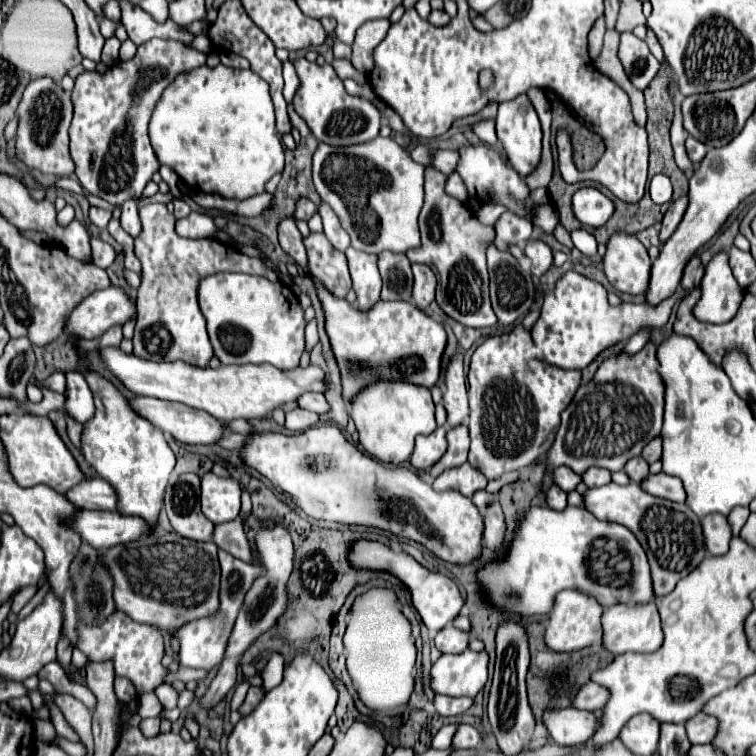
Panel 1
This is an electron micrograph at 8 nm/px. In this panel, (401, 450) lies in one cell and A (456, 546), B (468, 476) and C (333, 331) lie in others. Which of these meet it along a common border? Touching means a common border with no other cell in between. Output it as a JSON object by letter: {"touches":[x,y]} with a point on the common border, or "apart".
{"A":{"touches":[378,459]},"B":"apart","C":{"touches":[390,380]}}

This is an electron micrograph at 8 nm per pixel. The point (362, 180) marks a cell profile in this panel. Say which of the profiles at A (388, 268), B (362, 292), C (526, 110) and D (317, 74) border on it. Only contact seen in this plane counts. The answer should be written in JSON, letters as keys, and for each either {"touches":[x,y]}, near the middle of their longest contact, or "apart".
{"A":{"touches":[391,251]},"B":{"touches":[363,251]},"C":"apart","D":{"touches":[348,145]}}

